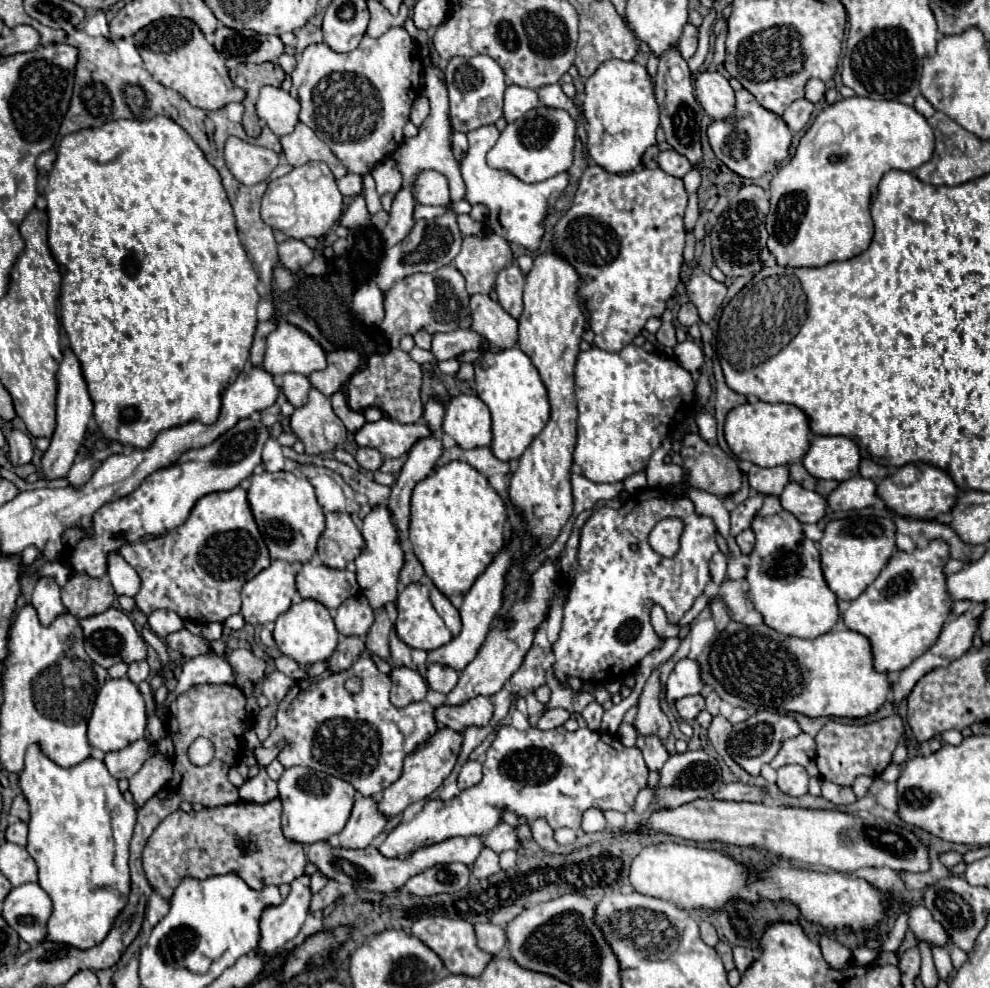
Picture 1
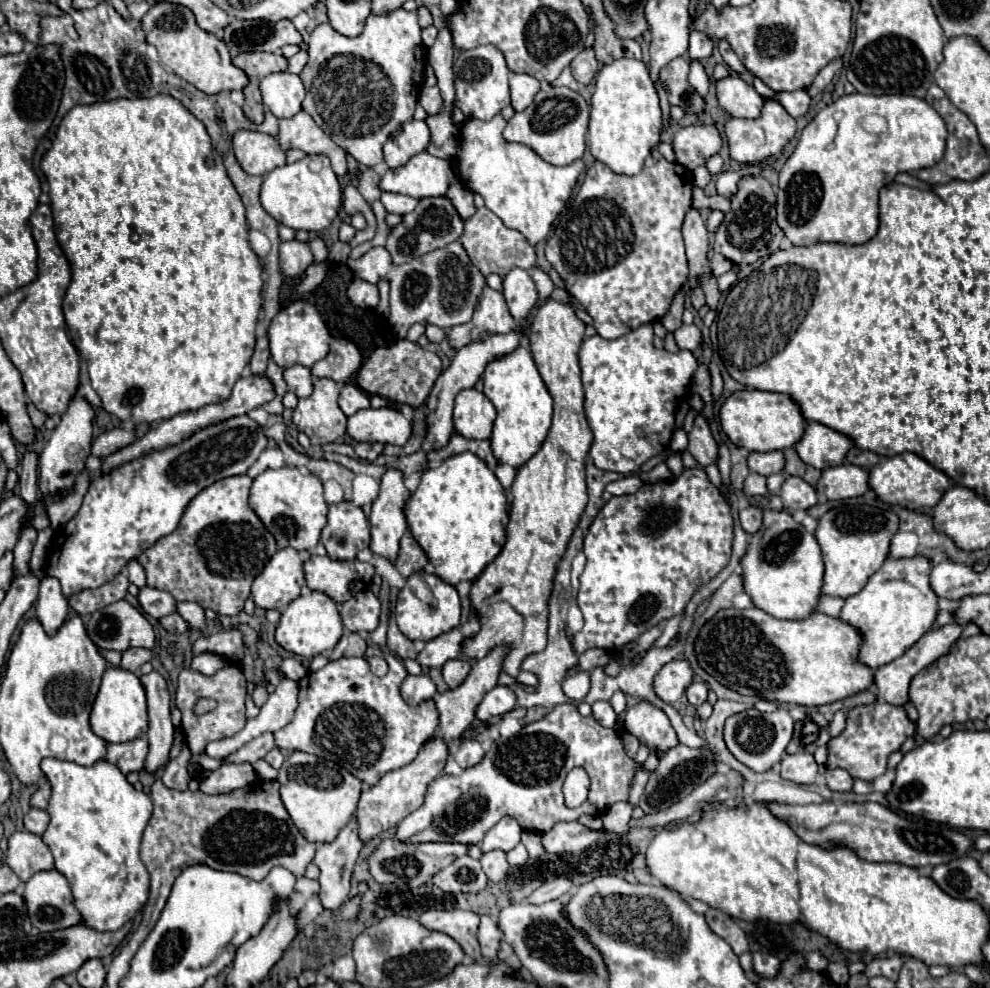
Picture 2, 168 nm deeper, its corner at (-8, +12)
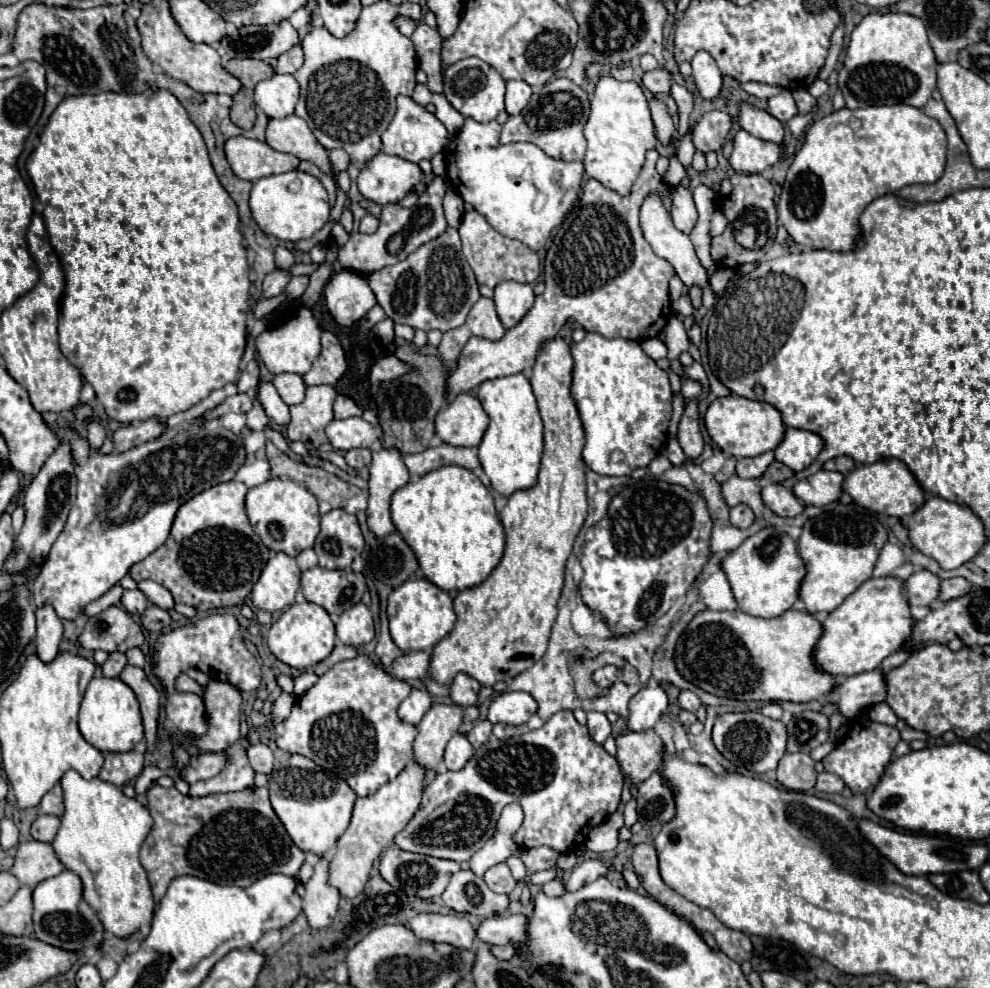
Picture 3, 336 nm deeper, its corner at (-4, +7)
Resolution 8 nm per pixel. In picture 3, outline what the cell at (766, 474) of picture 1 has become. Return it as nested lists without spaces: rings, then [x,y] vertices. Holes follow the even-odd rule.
[[[774,451],[762,453],[758,457],[746,457],[746,459],[738,459],[736,463],[736,473],[740,477],[746,479],[758,479],[762,477],[762,473],[768,469],[768,465],[774,461]]]

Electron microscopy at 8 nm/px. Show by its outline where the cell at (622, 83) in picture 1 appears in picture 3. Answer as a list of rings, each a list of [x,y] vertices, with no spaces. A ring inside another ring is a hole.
[[[602,75],[590,101],[590,117],[584,125],[584,137],[588,141],[584,157],[586,175],[620,195],[628,195],[638,179],[646,151],[654,149],[658,143],[642,87],[636,81],[618,81],[612,75]]]

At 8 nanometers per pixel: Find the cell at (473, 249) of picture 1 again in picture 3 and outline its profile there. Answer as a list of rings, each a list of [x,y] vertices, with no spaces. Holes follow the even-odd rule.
[[[466,211],[464,213],[464,219],[462,219],[458,233],[462,239],[464,257],[470,263],[478,283],[484,283],[488,287],[496,287],[498,283],[508,281],[508,279],[522,281],[522,283],[534,283],[538,279],[540,261],[538,261],[536,253],[530,251],[520,241],[508,239],[508,237],[500,235],[498,231],[494,231],[478,211]]]

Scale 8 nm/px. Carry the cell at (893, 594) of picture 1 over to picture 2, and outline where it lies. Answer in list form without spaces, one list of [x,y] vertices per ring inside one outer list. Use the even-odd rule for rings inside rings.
[[[924,556],[918,558],[906,558],[906,560],[886,560],[878,572],[874,572],[866,586],[844,600],[842,612],[840,612],[840,620],[850,624],[852,628],[856,628],[862,636],[862,646],[858,650],[856,662],[868,666],[868,668],[880,668],[882,664],[888,664],[892,660],[896,660],[898,656],[902,656],[902,652],[906,648],[910,648],[914,642],[918,642],[934,624],[936,614],[938,614],[938,596],[934,596],[934,592],[930,592],[930,560]]]

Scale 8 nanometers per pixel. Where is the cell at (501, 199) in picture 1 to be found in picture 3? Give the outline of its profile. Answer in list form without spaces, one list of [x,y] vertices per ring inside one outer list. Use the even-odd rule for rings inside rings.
[[[466,119],[464,127],[444,149],[446,179],[498,233],[518,239],[526,247],[538,251],[576,203],[584,165],[580,161],[556,161],[534,143],[500,145],[498,137],[500,125],[496,121],[478,123]]]

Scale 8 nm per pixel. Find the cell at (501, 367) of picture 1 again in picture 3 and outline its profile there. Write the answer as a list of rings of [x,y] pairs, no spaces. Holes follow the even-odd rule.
[[[524,373],[490,379],[477,388],[477,397],[490,417],[490,425],[480,443],[478,457],[492,489],[502,495],[512,495],[516,489],[532,487],[540,469],[544,427],[530,381],[524,377]]]

